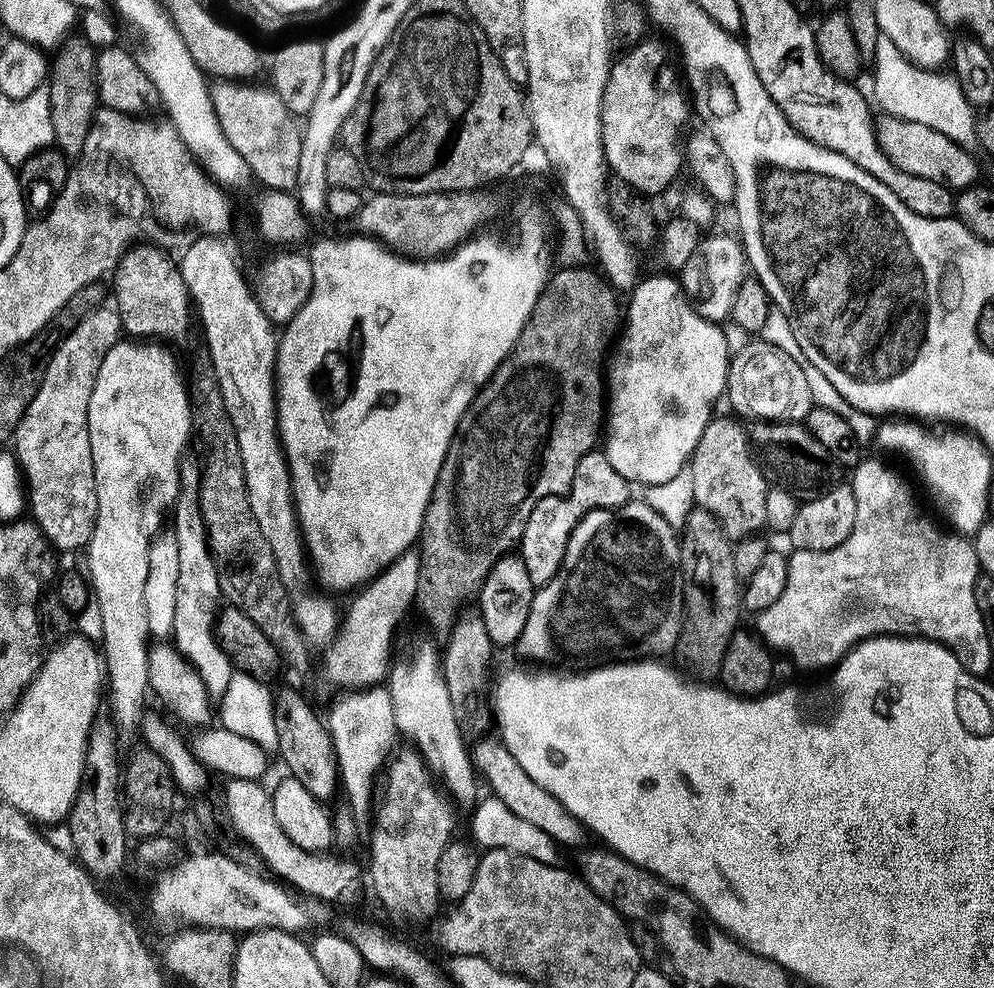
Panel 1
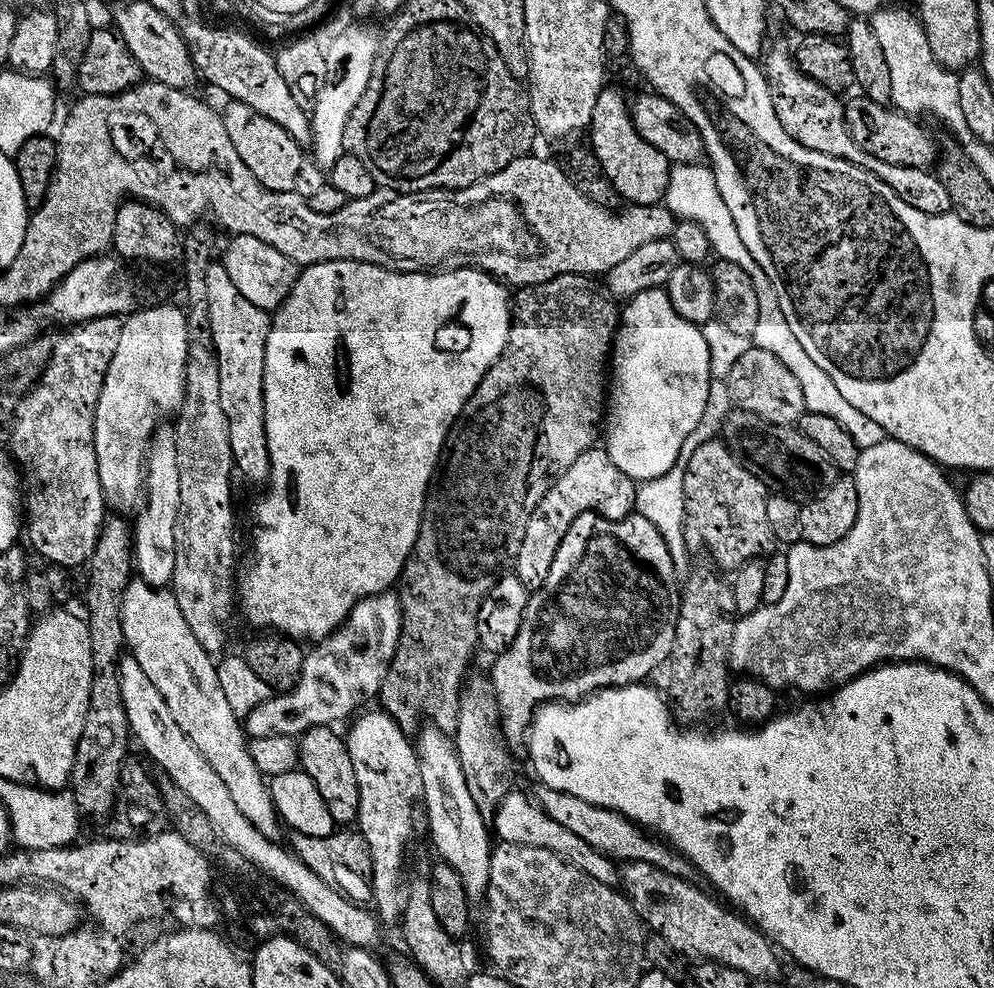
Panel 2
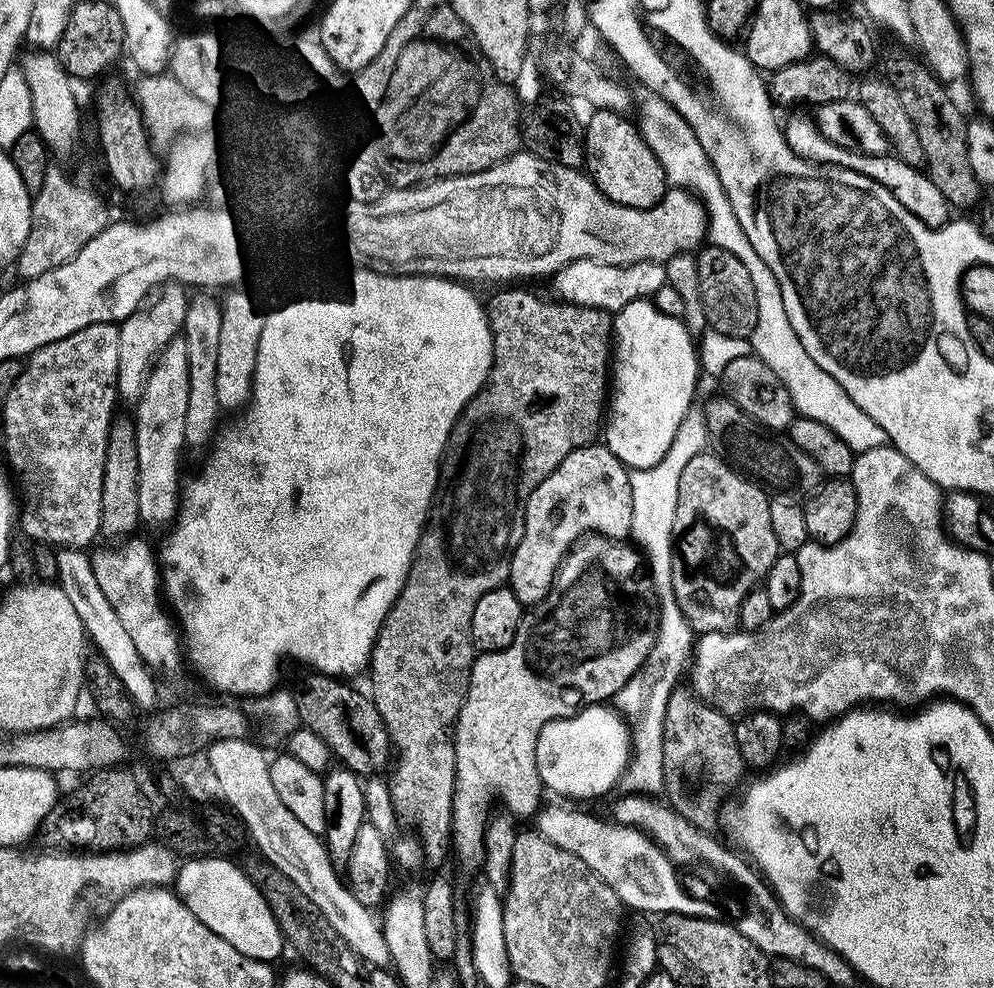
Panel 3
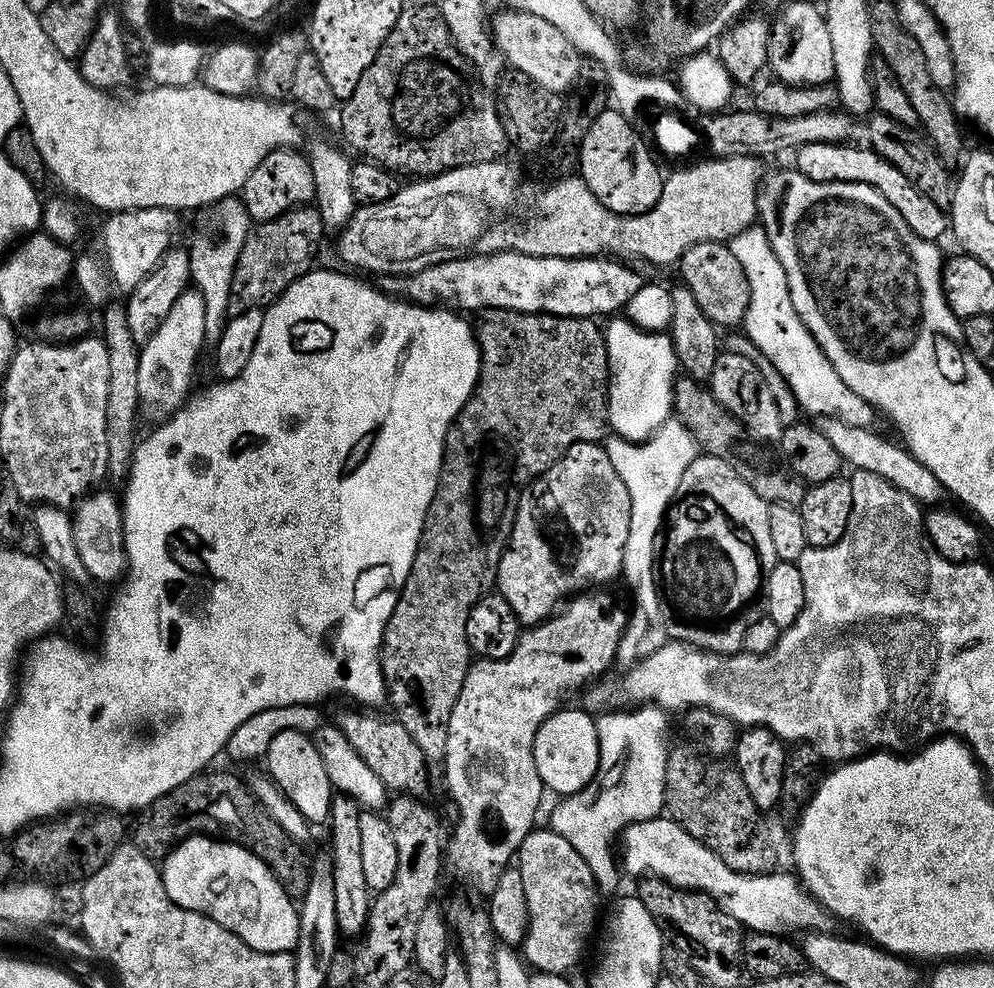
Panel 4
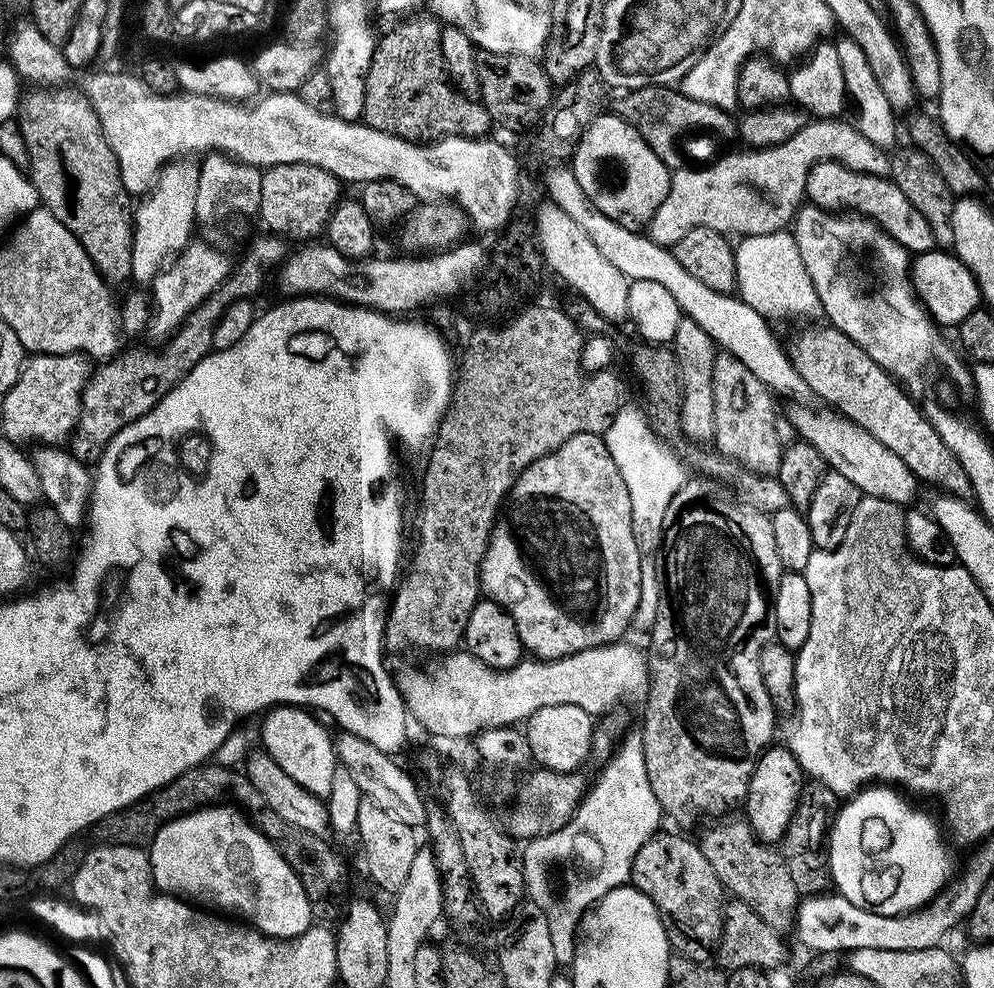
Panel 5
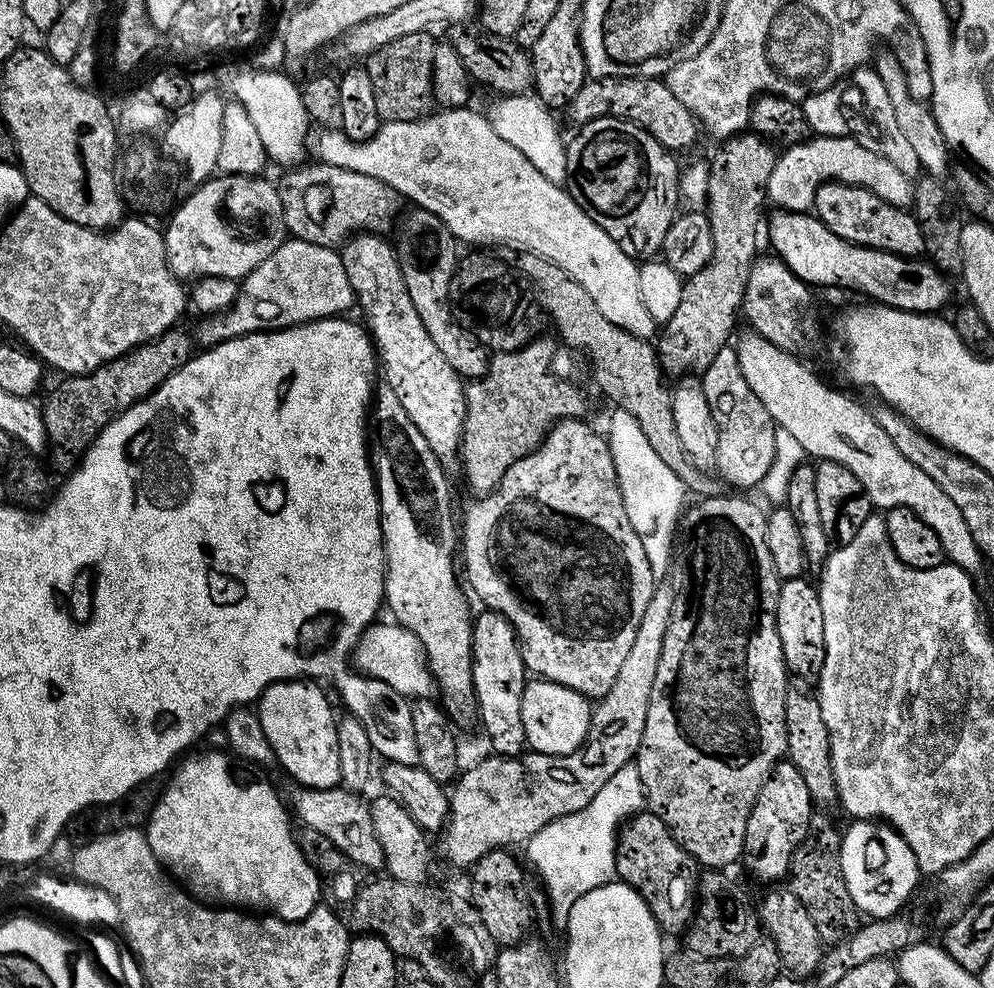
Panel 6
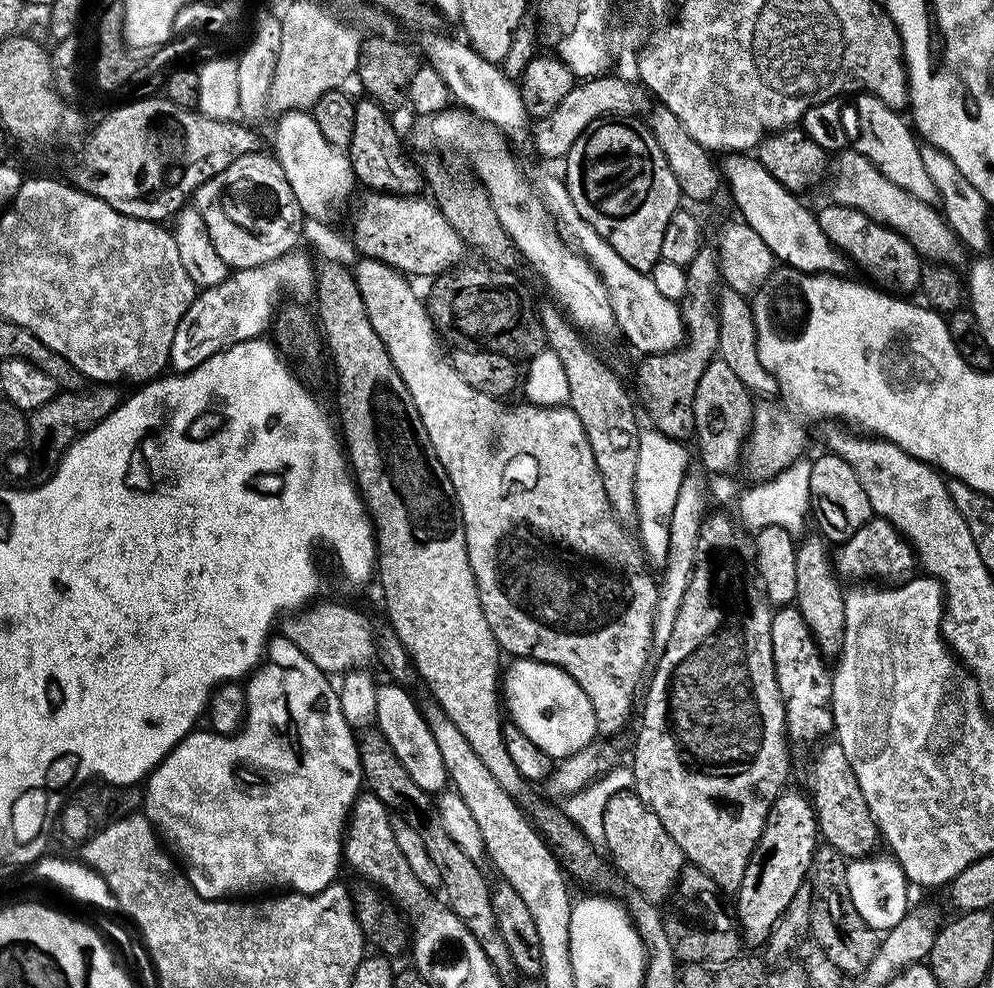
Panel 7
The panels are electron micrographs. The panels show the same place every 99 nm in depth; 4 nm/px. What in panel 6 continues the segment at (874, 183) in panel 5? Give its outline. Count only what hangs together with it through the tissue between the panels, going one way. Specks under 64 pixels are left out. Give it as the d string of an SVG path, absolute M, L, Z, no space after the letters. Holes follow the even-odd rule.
M832 180L814 194L811 211L830 231L852 244L909 258L919 257L924 252L922 230L913 213L908 208L898 208L890 206L890 202L882 202L878 194L862 186L850 186Z

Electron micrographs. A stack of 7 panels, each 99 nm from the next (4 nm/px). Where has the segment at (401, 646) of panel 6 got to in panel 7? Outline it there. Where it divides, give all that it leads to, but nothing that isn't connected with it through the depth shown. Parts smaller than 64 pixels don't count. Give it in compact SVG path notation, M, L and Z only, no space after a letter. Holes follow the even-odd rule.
M320 600L299 614L285 617L281 626L282 635L298 645L316 667L329 676L369 667L369 663L372 664L377 657L373 623L350 606Z

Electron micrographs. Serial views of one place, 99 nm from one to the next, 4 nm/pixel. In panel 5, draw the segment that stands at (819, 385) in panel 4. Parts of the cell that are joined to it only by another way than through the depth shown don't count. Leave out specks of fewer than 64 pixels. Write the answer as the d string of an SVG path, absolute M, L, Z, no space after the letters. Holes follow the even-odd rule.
M791 231L745 236L735 245L734 251L735 291L746 305L752 306L769 322L784 320L787 316L800 316L807 308L817 307L816 291L810 282L810 274L806 274L806 266L798 254Z

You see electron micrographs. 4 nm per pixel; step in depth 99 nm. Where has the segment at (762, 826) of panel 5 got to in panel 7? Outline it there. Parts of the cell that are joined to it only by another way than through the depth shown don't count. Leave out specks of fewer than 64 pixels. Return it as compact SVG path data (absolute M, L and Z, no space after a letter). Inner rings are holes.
M790 790L781 791L773 801L762 834L747 860L746 871L734 893L734 911L743 943L763 947L777 921L788 908L796 890L806 882L818 847L818 824L809 797Z

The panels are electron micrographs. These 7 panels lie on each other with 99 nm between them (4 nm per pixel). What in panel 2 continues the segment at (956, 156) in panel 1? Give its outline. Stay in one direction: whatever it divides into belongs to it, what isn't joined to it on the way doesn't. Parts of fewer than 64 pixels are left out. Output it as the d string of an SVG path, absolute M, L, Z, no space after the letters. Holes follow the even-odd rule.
M858 94L852 101L844 104L844 121L854 142L858 142L858 146L862 146L866 154L882 158L882 162L926 169L931 169L937 163L938 147L932 141L931 134L919 124L919 119L913 118L909 113L874 102L865 94Z

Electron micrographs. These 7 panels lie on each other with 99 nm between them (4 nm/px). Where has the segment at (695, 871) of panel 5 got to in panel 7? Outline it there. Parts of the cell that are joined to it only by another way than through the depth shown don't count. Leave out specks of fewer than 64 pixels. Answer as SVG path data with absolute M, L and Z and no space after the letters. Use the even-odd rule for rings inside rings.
M635 791L618 792L606 802L602 830L603 847L608 847L613 862L622 871L636 875L628 880L631 891L643 900L649 900L651 904L659 905L667 901L686 861L678 842L674 842L674 838L666 834L666 826L662 826L658 814L654 814L654 810L650 810L642 802L642 798L636 796ZM643 872L652 872L652 876L640 876Z

